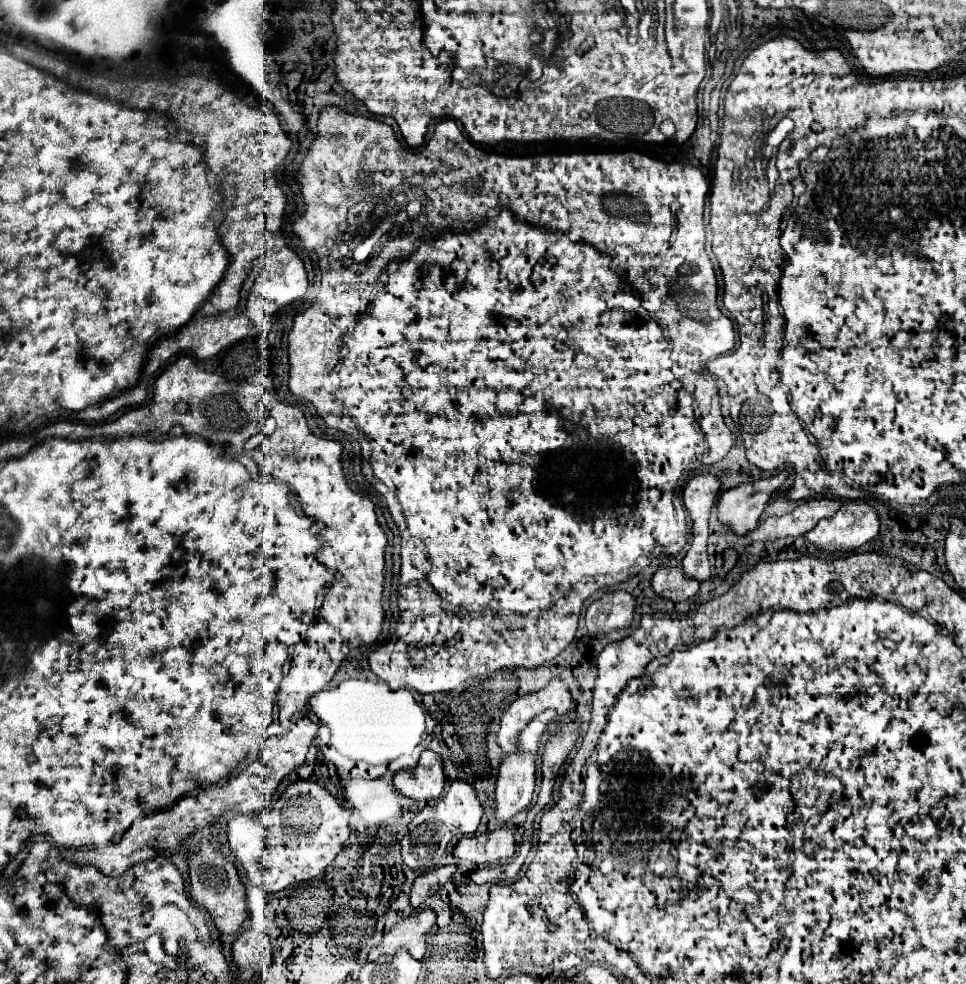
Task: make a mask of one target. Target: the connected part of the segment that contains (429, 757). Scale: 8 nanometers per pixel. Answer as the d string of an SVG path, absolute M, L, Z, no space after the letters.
M430 750L422 752L416 770L398 772L392 784L400 794L412 800L436 800L444 790L442 758Z

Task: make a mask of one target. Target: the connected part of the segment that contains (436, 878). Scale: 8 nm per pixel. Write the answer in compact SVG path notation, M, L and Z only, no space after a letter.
M438 866L434 870L428 870L424 874L420 874L416 880L414 880L411 895L410 904L414 909L417 909L422 904L422 901L426 899L426 896L434 894L450 876L452 872L456 870L456 866Z

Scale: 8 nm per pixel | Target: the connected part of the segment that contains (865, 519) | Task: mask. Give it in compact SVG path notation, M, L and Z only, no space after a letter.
M846 502L832 518L820 520L806 536L822 550L836 552L838 548L858 548L874 540L878 532L880 516L870 504Z

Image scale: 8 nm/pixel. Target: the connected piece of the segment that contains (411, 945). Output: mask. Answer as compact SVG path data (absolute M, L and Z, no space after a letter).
M422 908L410 918L402 918L394 928L383 936L382 942L369 952L368 961L375 962L380 954L394 954L398 948L408 948L416 960L424 958L426 952L426 934L436 922L436 912L432 908Z

